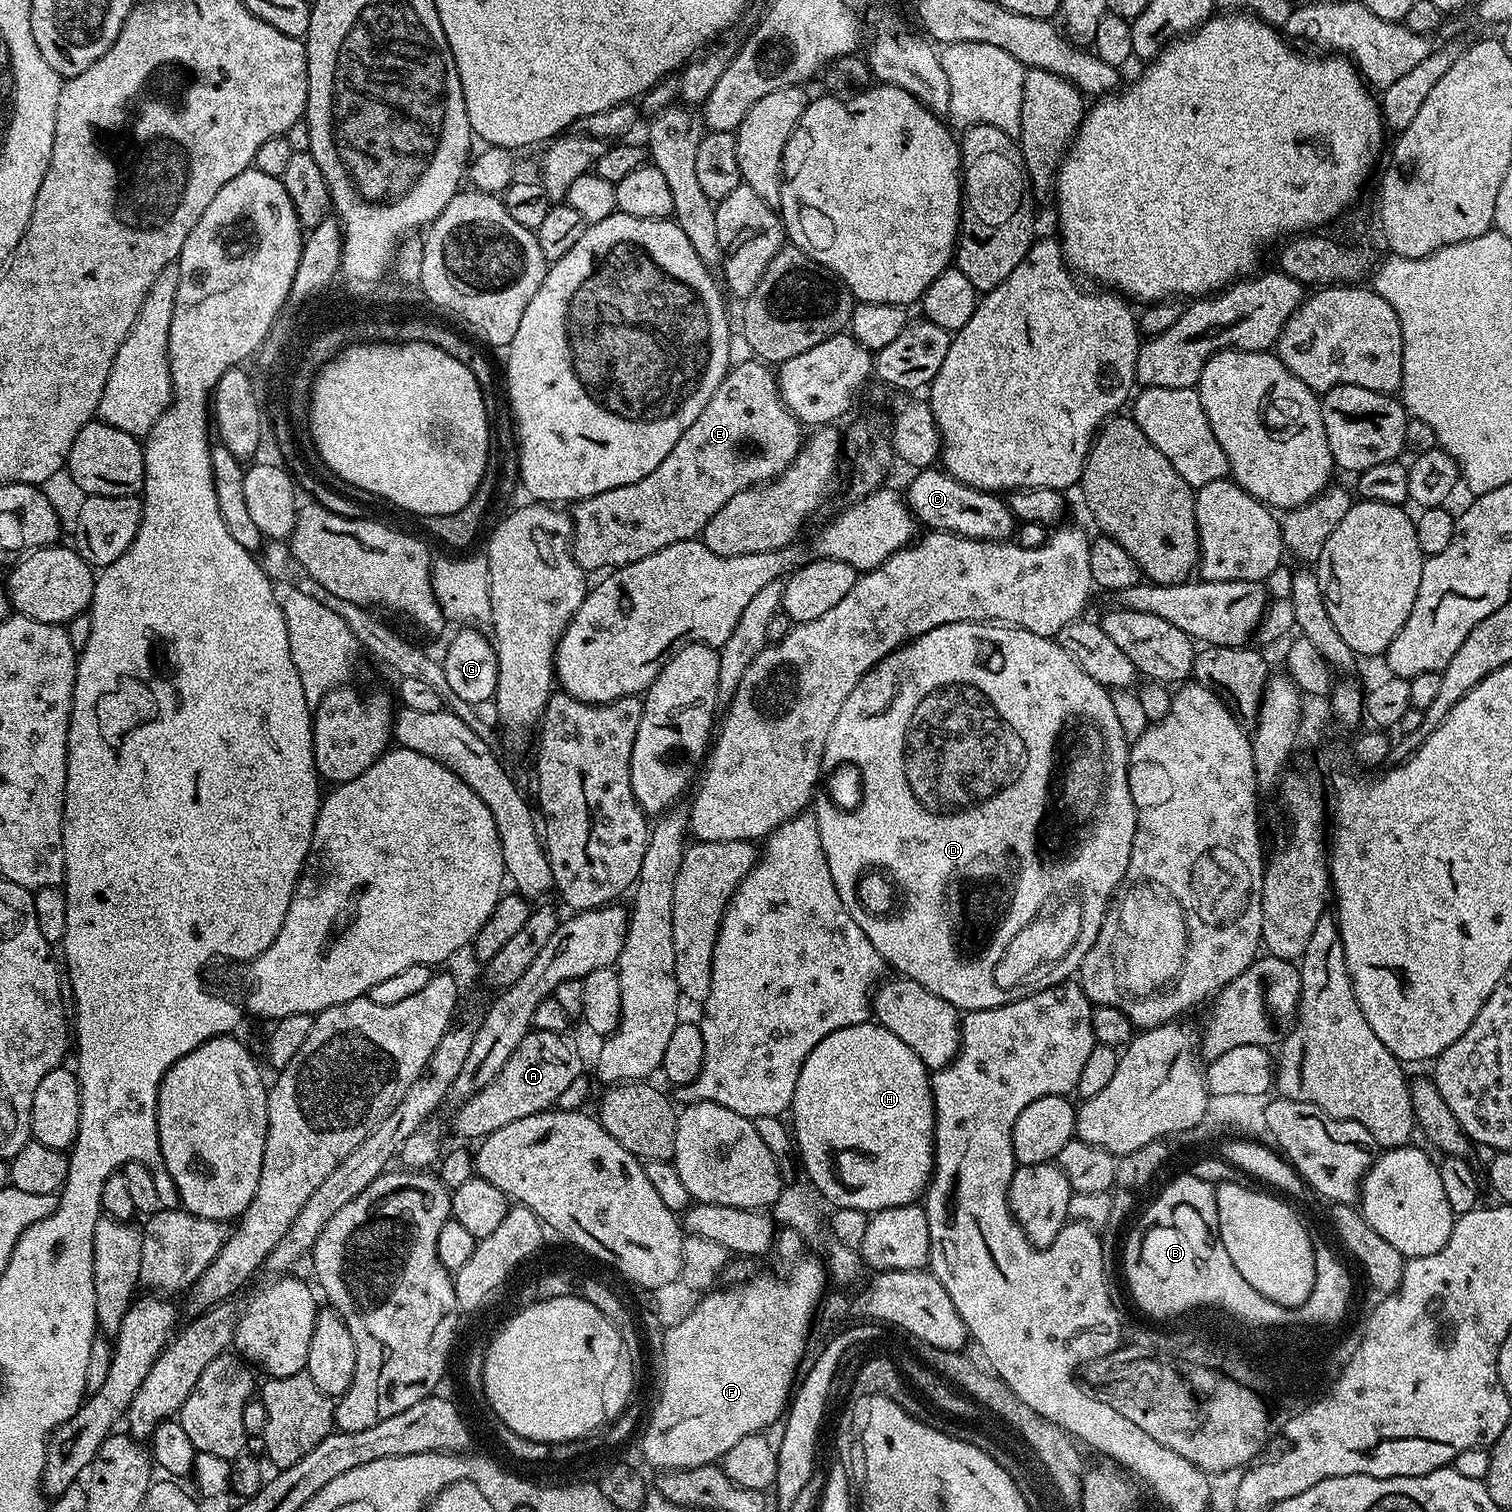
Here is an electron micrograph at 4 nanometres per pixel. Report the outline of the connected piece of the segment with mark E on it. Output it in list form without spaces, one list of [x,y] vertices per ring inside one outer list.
[[[747,359],[742,361],[741,364],[733,363],[729,367],[728,373],[724,375],[718,386],[718,390],[714,390],[710,402],[706,402],[702,414],[698,414],[698,418],[685,430],[682,438],[678,438],[674,450],[670,450],[670,454],[666,454],[666,458],[662,458],[662,462],[658,462],[658,466],[653,472],[646,474],[646,478],[642,478],[638,482],[630,482],[626,486],[618,486],[614,490],[606,490],[602,494],[587,496],[586,499],[575,501],[571,505],[572,539],[570,547],[572,557],[578,562],[578,566],[584,569],[585,573],[593,574],[592,572],[598,571],[599,568],[615,570],[627,564],[638,562],[671,544],[677,544],[683,540],[697,539],[703,533],[704,527],[710,522],[710,518],[714,518],[714,514],[718,514],[718,510],[722,510],[722,506],[726,506],[726,502],[730,502],[730,498],[734,498],[734,494],[738,494],[747,488],[763,486],[781,476],[792,465],[794,458],[800,453],[802,425],[799,420],[796,420],[794,414],[784,404],[784,400],[780,396],[780,390],[776,387],[776,372],[767,363],[761,362],[759,359]]]

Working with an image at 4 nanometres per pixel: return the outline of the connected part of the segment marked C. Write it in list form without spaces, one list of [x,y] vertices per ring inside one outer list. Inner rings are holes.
[[[933,466],[917,471],[908,484],[906,503],[912,515],[925,529],[934,532],[952,532],[955,536],[965,536],[975,540],[998,540],[1008,542],[1013,539],[1018,521],[1008,508],[1007,501],[995,492],[984,492],[981,488],[971,488],[954,479],[949,472]]]

